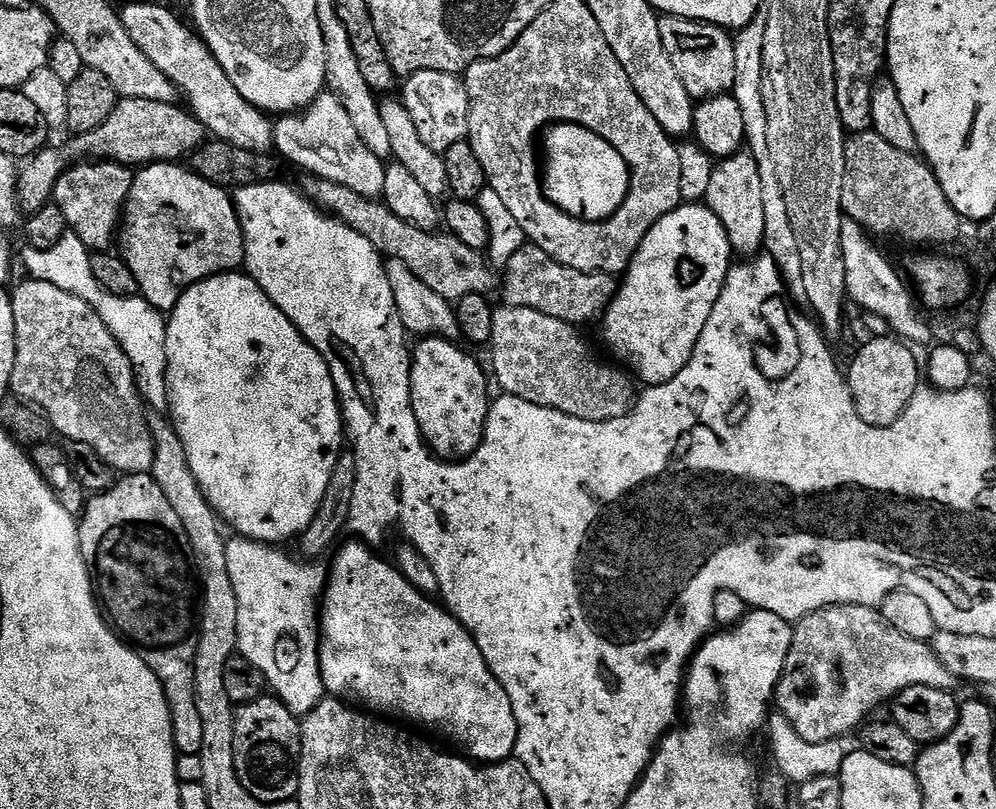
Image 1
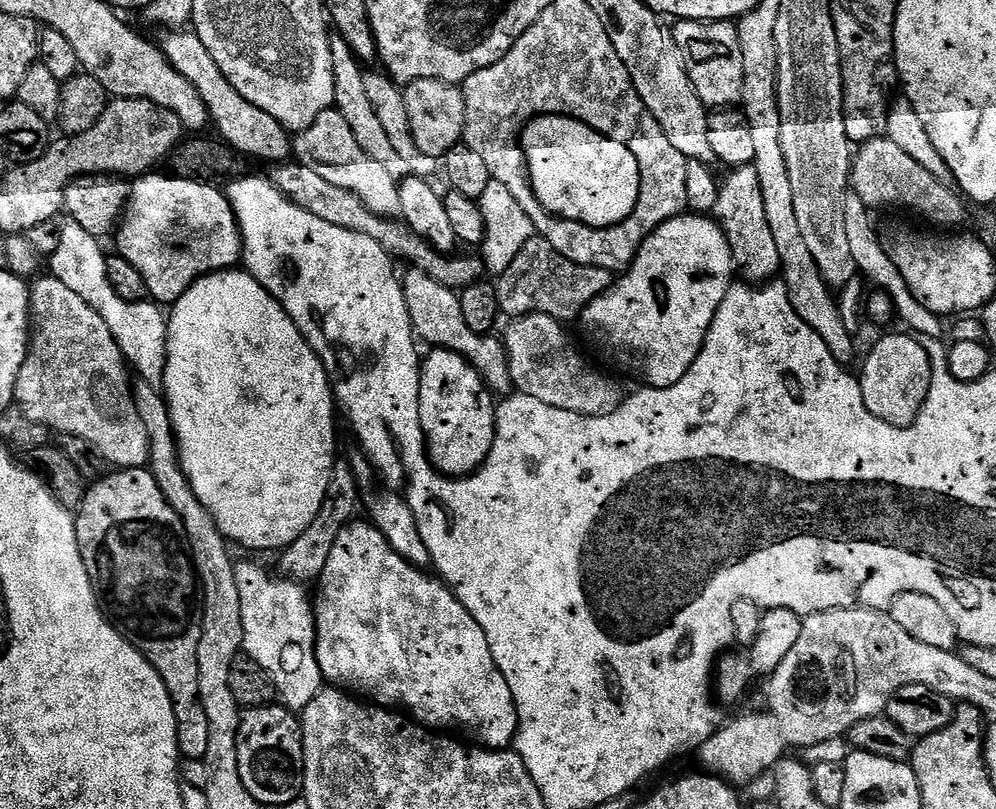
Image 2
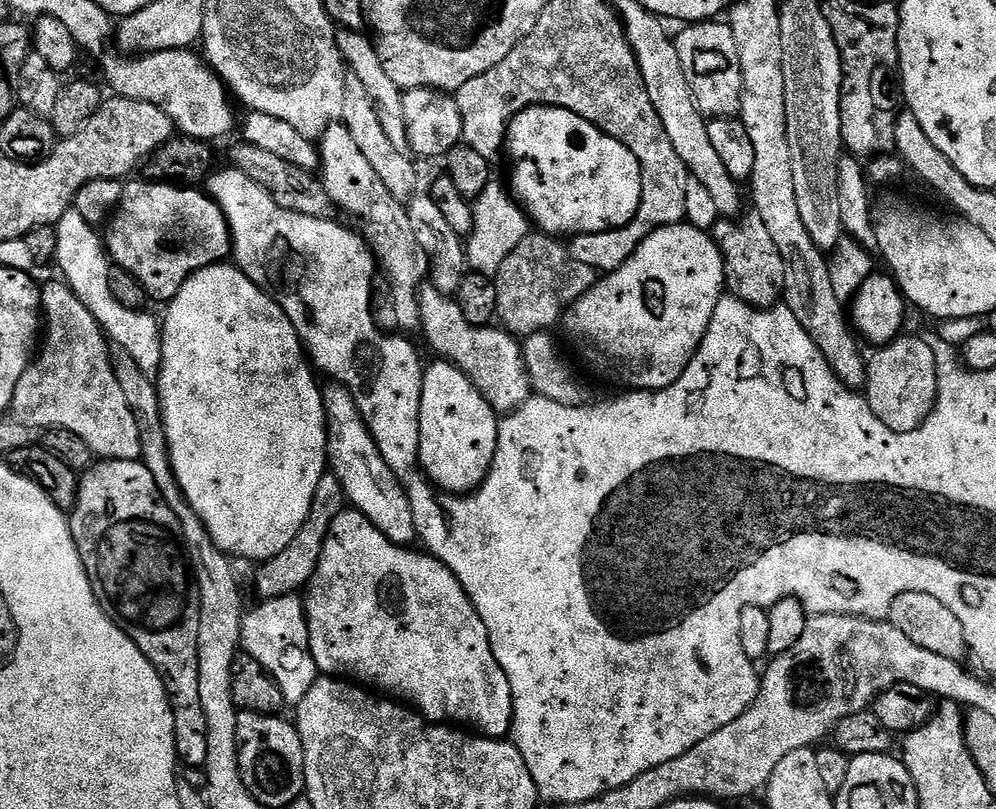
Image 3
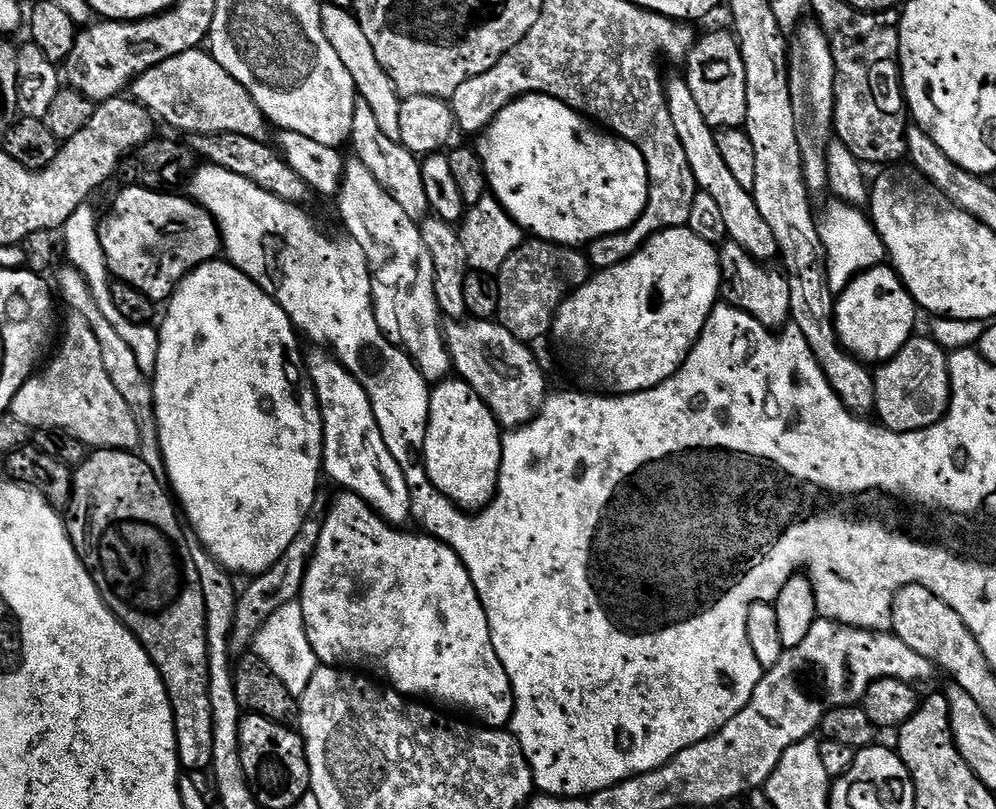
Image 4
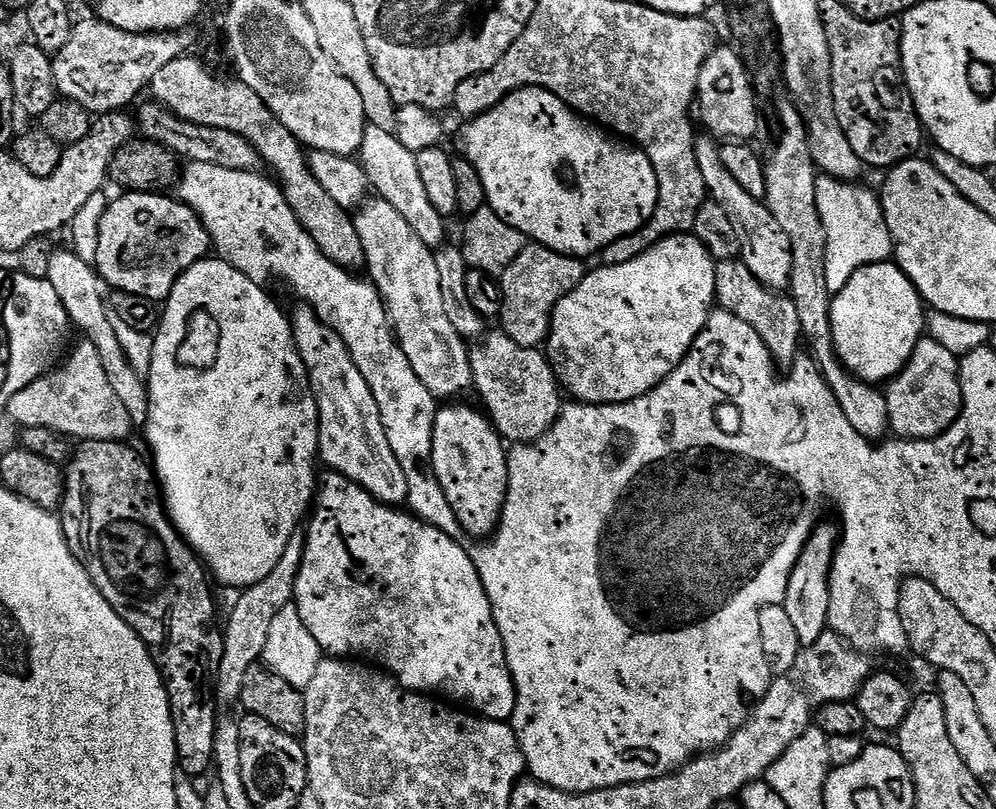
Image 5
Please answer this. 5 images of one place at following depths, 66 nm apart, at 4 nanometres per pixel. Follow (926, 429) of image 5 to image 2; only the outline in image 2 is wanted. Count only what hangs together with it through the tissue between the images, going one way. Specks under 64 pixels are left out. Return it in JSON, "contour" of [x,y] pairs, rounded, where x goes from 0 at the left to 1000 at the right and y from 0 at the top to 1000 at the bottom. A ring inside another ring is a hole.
{"contour":[[[919,414],[888,415],[871,435],[867,456],[861,460],[865,497],[878,517],[894,522],[894,527],[908,529],[917,524],[934,487],[936,452],[938,446],[932,441],[927,424]]]}

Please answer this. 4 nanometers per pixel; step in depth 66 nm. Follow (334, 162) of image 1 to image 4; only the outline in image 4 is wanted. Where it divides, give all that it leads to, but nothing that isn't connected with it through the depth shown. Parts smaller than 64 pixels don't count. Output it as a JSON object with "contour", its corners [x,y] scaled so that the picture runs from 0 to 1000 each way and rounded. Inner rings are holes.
{"contour":[[[356,195],[350,197],[345,205],[345,225],[339,234],[339,248],[341,247],[341,272],[345,276],[345,282],[352,295],[359,299],[359,304],[363,304],[363,309],[369,320],[369,333],[373,336],[373,381],[378,384],[378,397],[384,408],[384,413],[389,415],[395,425],[406,431],[410,436],[410,441],[418,450],[418,455],[424,462],[424,467],[429,470],[431,476],[437,477],[444,470],[451,468],[452,461],[455,459],[454,444],[450,436],[450,430],[446,426],[446,400],[444,399],[444,387],[438,365],[436,363],[436,319],[432,314],[432,309],[428,309],[428,299],[424,299],[424,289],[422,288],[422,277],[412,269],[412,265],[408,265],[408,260],[404,260],[404,255],[400,255],[400,250],[396,250],[396,245],[392,245],[392,240],[388,240],[388,235],[384,235],[384,230],[380,225],[380,220],[376,220],[376,215],[371,215],[371,210],[367,210],[367,205]]]}

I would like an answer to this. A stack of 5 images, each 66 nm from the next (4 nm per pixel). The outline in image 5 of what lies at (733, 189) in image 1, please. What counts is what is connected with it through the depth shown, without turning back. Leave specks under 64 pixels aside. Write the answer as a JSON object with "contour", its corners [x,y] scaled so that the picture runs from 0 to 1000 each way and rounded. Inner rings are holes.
{"contour":[[[742,319],[724,321],[719,328],[719,370],[718,375],[724,382],[749,398],[749,403],[757,403],[769,423],[775,444],[780,451],[787,452],[800,444],[799,434],[805,430],[805,417],[803,414],[803,399],[801,398],[801,378],[797,378],[794,365],[786,360],[770,356]]]}

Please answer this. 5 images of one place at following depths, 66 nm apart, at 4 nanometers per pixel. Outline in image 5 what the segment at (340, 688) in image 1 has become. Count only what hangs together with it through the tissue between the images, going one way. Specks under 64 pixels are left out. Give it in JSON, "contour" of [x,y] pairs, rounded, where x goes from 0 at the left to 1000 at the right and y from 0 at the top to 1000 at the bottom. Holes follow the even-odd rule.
{"contour":[[[330,582],[328,587],[326,593],[324,590],[320,595],[319,607],[315,613],[315,627],[308,644],[309,653],[307,648],[303,700],[299,705],[295,738],[299,759],[303,769],[307,769],[307,779],[315,784],[315,794],[319,794],[322,807],[333,813],[364,813],[366,817],[377,818],[385,829],[397,836],[402,848],[409,850],[411,855],[423,858],[443,855],[444,859],[451,860],[451,863],[446,863],[459,871],[469,873],[477,884],[487,885],[490,890],[513,891],[518,871],[516,838],[508,818],[508,803],[500,784],[500,774],[496,769],[492,739],[488,739],[488,729],[484,724],[484,714],[474,693],[473,681],[469,676],[465,677],[459,664],[449,663],[444,655],[432,650],[422,639],[415,638],[413,632],[403,630],[401,627],[385,623],[384,619],[376,617],[370,608],[363,606],[363,601],[359,601],[351,591],[334,582]]]}

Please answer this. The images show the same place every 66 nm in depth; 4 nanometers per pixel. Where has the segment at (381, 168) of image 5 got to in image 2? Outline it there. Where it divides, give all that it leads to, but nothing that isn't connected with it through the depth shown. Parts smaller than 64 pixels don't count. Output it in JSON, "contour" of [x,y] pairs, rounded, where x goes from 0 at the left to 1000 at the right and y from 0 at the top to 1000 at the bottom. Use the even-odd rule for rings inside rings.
{"contour":[[[333,44],[333,80],[335,82],[335,119],[337,126],[336,137],[347,146],[351,161],[355,161],[355,171],[376,200],[381,200],[383,205],[388,205],[388,210],[393,218],[402,220],[407,216],[406,201],[403,193],[396,187],[396,180],[392,171],[388,167],[388,161],[380,147],[380,141],[376,141],[376,131],[371,126],[371,120],[367,117],[367,101],[365,100],[367,89],[362,75],[358,74],[357,68],[351,62],[351,57],[343,46]]]}

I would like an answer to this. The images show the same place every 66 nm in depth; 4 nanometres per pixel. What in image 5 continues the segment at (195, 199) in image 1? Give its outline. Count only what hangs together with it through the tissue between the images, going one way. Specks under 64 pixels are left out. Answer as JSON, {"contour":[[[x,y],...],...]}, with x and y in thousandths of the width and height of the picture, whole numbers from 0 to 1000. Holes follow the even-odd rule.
{"contour":[[[130,237],[109,251],[100,271],[100,283],[94,289],[94,330],[100,345],[109,357],[151,368],[158,373],[168,372],[179,344],[199,323],[206,320],[213,307],[213,295],[205,282],[201,266],[189,252],[169,240],[156,237]]]}

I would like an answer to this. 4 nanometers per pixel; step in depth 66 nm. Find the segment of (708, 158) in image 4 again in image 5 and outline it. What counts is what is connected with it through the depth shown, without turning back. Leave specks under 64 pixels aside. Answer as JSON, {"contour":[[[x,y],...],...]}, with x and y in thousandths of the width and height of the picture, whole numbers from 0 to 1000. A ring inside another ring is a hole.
{"contour":[[[707,166],[700,172],[699,194],[708,239],[718,252],[725,255],[725,260],[729,260],[729,269],[733,269],[733,279],[737,279],[742,320],[747,323],[753,339],[757,339],[757,344],[761,344],[761,349],[765,349],[770,356],[790,357],[795,349],[795,310],[789,284],[781,279],[771,253],[766,247],[749,240],[749,235],[745,235],[745,229],[734,218],[729,205],[725,205],[723,178],[714,167]]]}

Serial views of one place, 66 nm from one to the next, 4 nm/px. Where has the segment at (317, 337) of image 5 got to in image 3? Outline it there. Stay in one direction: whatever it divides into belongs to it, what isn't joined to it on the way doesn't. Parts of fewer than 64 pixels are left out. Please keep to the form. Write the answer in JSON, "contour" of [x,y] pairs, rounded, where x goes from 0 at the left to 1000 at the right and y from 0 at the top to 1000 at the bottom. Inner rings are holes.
{"contour":[[[330,473],[330,480],[324,481],[325,511],[329,518],[329,571],[332,587],[343,596],[348,622],[356,632],[361,633],[392,670],[414,675],[419,671],[420,664],[416,650],[416,635],[412,630],[412,616],[406,597],[392,581],[388,566],[380,556],[369,529],[366,511],[361,508],[352,485],[344,475]]]}

